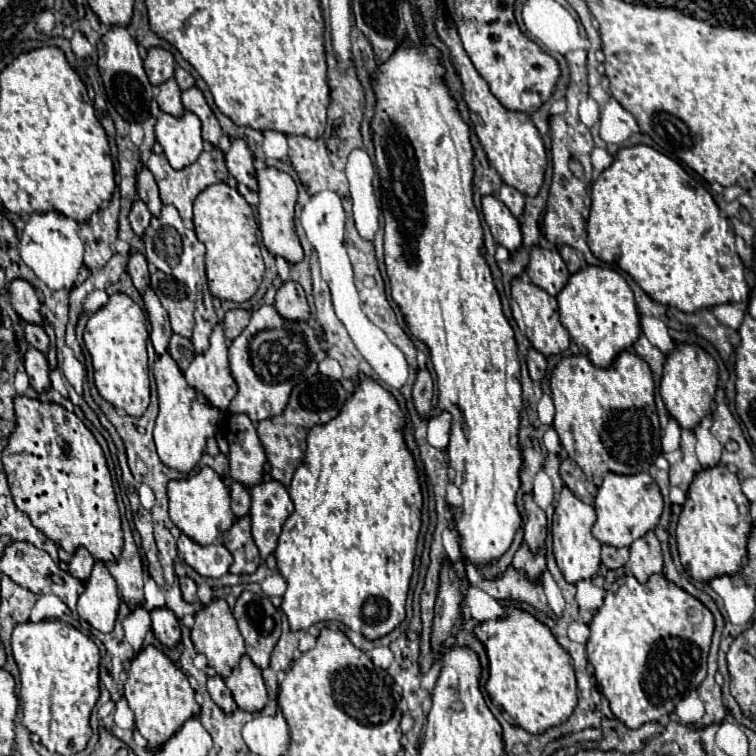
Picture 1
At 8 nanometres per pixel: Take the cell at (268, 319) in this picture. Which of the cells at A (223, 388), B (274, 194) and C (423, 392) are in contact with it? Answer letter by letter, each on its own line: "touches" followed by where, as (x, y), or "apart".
A: touches (231, 375)
B: apart
C: apart

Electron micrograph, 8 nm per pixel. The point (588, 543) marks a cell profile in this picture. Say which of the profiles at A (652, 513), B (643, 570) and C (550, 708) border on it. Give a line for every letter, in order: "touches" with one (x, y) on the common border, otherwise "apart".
A: touches (593, 524)
B: apart
C: apart

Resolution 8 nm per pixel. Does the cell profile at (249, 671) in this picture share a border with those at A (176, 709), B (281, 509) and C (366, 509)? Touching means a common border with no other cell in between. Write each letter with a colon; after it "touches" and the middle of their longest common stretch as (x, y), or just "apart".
A: apart
B: apart
C: apart

